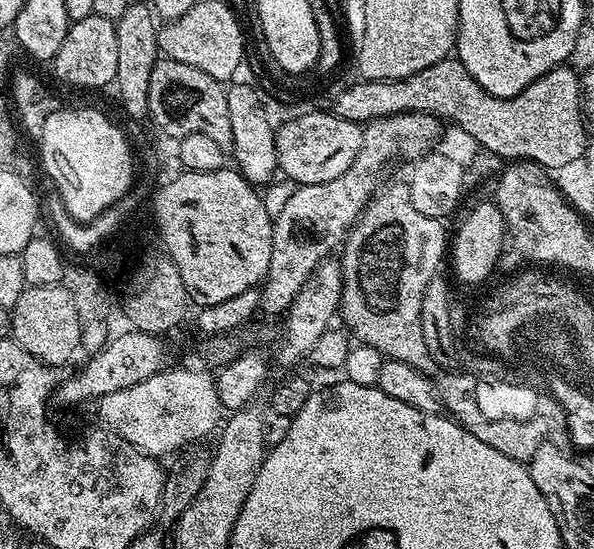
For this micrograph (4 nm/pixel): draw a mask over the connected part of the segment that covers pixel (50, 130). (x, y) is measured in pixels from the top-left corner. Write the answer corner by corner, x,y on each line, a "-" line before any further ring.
59,107
51,115
47,115
47,119
43,123
41,128
41,136
39,138
39,144
41,144
41,163
39,159
39,165
45,168
45,173
54,187
56,193
62,196
63,203
66,204
67,211
77,221
85,222
95,219
103,211
107,211
113,203
115,203
121,196
128,192
134,186
135,176
135,153
131,148
129,150
129,141
121,134
121,129
117,125
112,125
103,114
97,109
65,109
65,107

